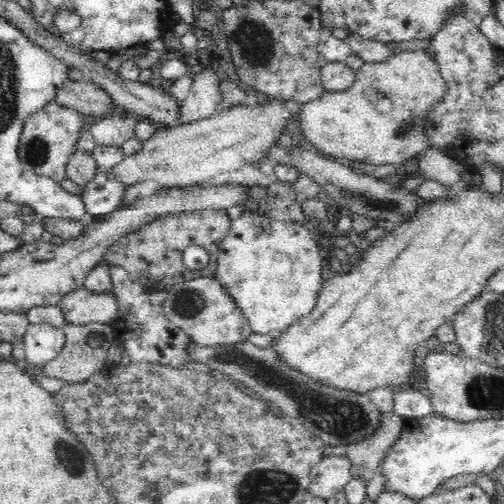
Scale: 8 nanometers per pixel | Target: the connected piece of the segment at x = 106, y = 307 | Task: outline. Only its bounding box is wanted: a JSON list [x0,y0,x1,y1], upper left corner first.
[58,287,118,324]

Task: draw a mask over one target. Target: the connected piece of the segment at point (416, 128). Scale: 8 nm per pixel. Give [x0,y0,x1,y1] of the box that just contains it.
[296,49,447,164]

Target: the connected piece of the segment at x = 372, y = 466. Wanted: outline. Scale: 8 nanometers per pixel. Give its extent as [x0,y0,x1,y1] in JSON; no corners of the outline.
[322,411,404,483]

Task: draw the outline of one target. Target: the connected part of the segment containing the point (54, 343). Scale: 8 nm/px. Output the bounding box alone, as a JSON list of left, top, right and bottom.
[22,323,65,366]

